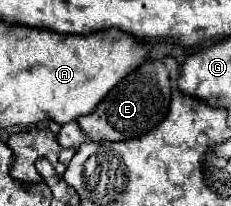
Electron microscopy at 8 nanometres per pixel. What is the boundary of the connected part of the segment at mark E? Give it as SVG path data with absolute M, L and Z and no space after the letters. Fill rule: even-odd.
M172 57L150 59L126 75L90 113L78 119L80 129L90 141L126 141L154 129L168 115L172 83L178 77L178 63Z

